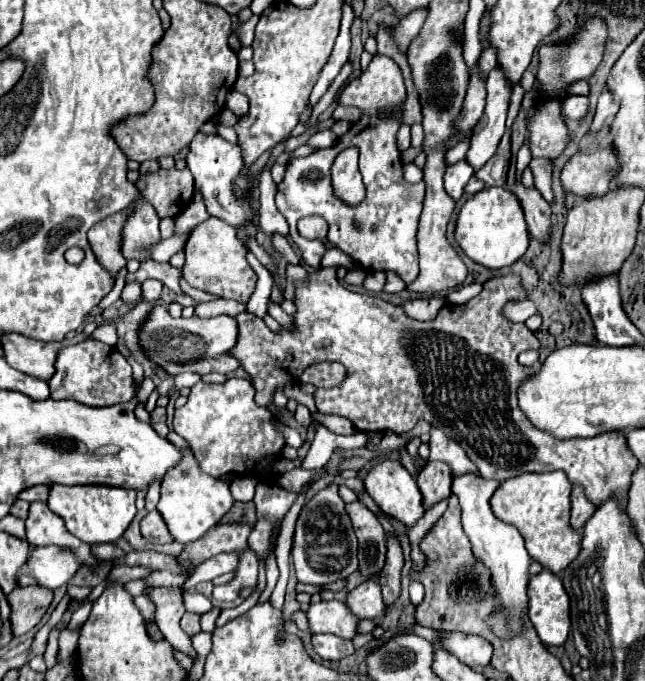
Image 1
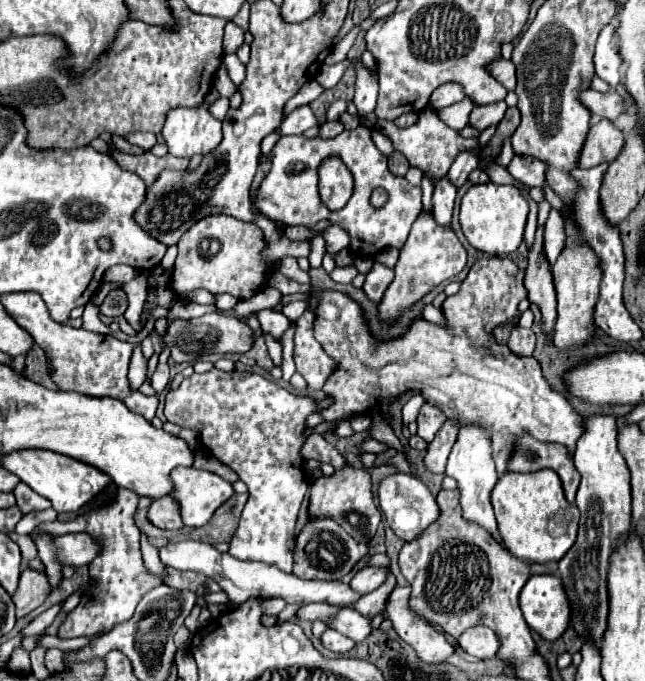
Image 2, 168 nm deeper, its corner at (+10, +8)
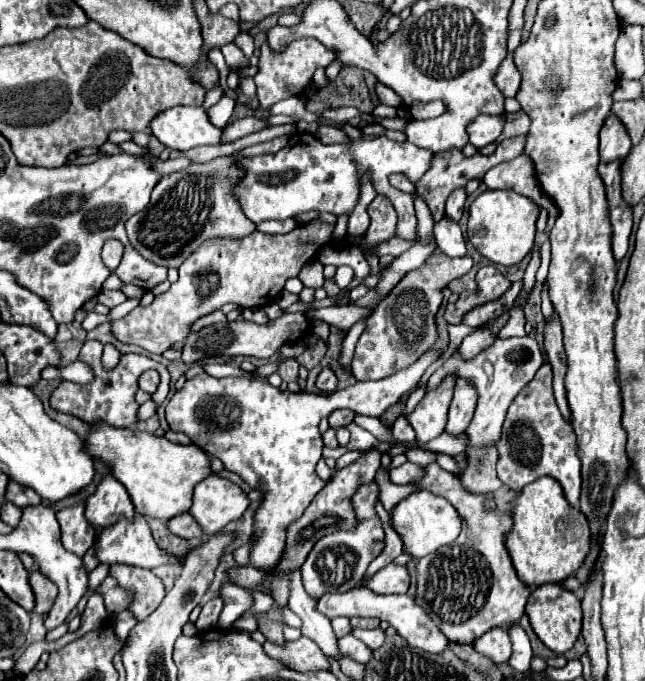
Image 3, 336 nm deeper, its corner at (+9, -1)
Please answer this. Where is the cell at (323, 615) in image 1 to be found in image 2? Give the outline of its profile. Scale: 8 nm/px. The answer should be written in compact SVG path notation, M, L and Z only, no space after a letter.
M342 606L334 616L330 616L328 626L338 630L340 634L346 634L354 642L362 642L372 632L370 620L358 614L352 606L346 606L346 608Z

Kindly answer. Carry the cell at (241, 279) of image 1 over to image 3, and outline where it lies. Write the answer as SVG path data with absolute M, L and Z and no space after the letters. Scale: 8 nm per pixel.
M311 221L281 235L253 231L241 241L211 239L185 259L179 269L179 281L173 283L167 293L157 295L149 305L137 305L125 317L111 321L111 333L121 343L139 345L149 353L161 355L175 343L183 343L199 317L221 309L225 303L237 303L241 307L265 307L273 303L283 291L285 281L297 277L301 267L315 259L317 251L329 243L333 249L349 245L347 237L333 241L333 225L323 221Z

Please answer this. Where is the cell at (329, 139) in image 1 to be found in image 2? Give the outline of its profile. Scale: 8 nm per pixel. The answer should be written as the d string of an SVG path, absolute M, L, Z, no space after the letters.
M338 100L334 102L326 112L326 120L337 120L342 113L347 111L347 105L348 102L343 100Z

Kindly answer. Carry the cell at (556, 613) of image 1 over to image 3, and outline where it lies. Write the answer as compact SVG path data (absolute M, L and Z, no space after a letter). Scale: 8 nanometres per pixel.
M547 583L533 589L525 613L529 615L531 627L537 633L537 637L557 655L563 655L573 647L581 633L581 601L563 585Z

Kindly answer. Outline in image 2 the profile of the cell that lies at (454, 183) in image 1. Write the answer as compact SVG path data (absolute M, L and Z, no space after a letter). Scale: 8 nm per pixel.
M440 178L434 184L434 196L432 196L432 210L434 210L434 218L438 224L450 226L454 198L456 198L456 188L450 182L450 178Z

